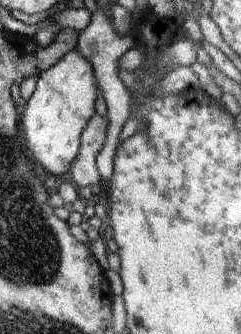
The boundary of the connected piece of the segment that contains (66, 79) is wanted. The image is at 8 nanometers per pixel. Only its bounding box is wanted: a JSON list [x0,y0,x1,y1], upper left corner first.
[19,49,99,178]

